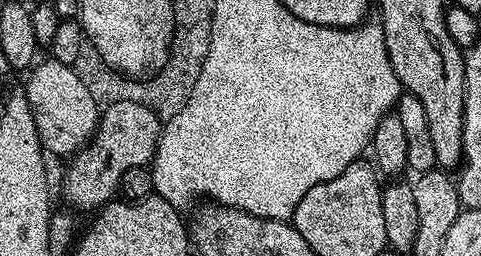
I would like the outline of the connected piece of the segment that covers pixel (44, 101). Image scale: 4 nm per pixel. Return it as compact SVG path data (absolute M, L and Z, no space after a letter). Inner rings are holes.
M51 57L45 59L45 63L37 62L27 72L28 83L23 84L24 96L34 117L34 129L38 131L40 146L49 156L72 157L91 143L100 123L102 107L80 80L80 72L75 66L67 67L62 65L62 61Z

